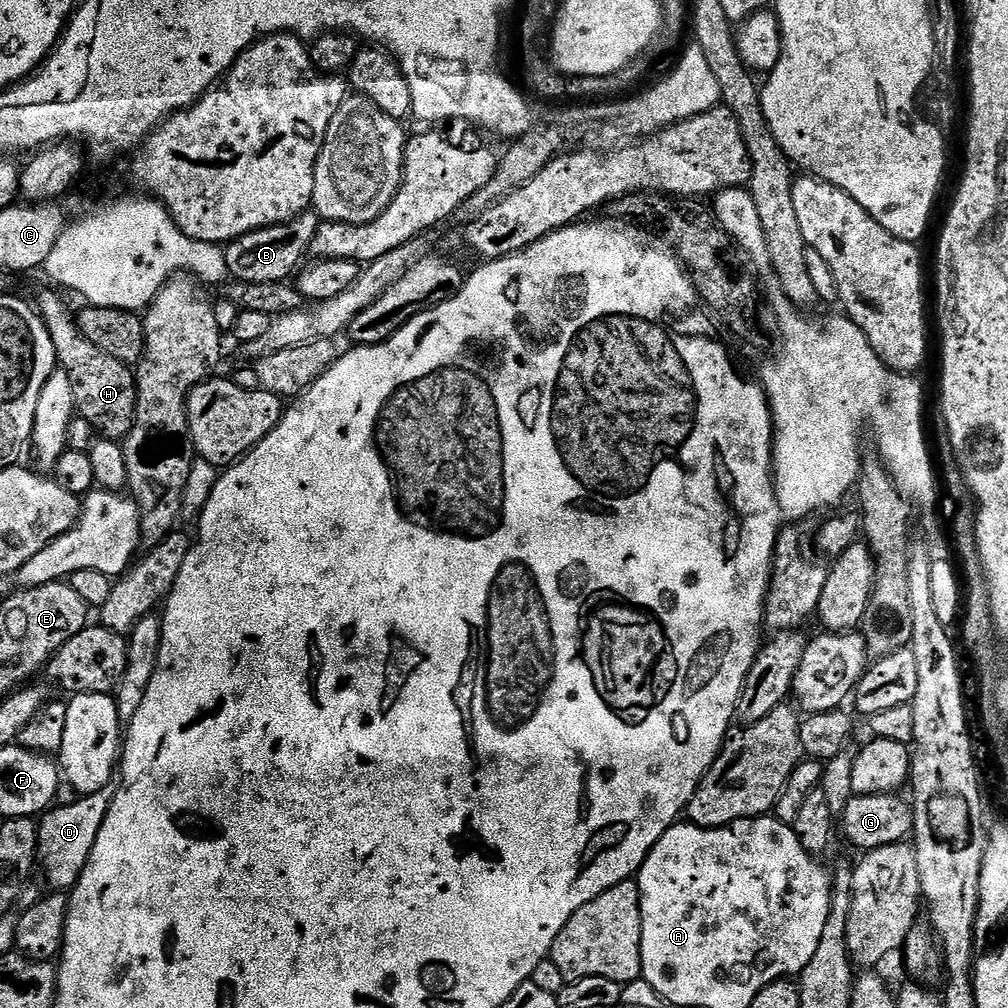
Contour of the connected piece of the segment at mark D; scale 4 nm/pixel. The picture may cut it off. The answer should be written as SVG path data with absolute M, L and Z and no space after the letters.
M107 784L92 795L79 797L72 804L53 807L39 817L40 849L38 851L38 868L44 871L44 880L52 890L70 890L78 882L82 870L92 859L94 842L98 830L112 805L117 785Z

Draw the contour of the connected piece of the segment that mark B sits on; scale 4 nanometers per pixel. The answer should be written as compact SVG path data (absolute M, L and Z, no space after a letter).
M309 210L293 220L287 220L284 224L259 228L239 236L224 248L229 277L241 284L287 281L301 267L300 259L303 258L304 252L306 256L311 249L314 230L318 230L320 223L315 211Z

